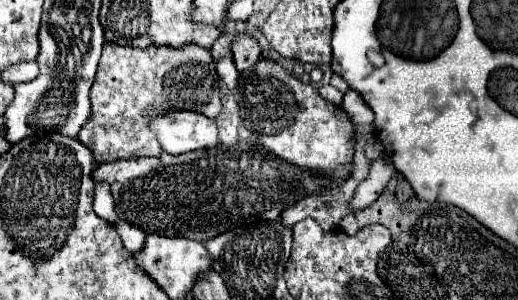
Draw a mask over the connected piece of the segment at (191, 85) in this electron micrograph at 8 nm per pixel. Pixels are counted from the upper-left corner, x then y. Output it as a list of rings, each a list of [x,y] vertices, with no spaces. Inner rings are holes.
[[[106,43],[98,73],[90,91],[92,99],[92,119],[82,127],[80,141],[90,147],[94,153],[96,163],[104,161],[116,161],[116,159],[130,159],[140,155],[160,155],[162,147],[156,139],[156,135],[150,131],[148,123],[152,117],[162,115],[168,109],[192,109],[206,117],[218,117],[222,111],[220,103],[220,77],[216,73],[216,63],[210,55],[210,49],[198,47],[194,43],[186,47],[148,47],[148,49],[136,49],[136,47],[122,47],[114,43]]]

